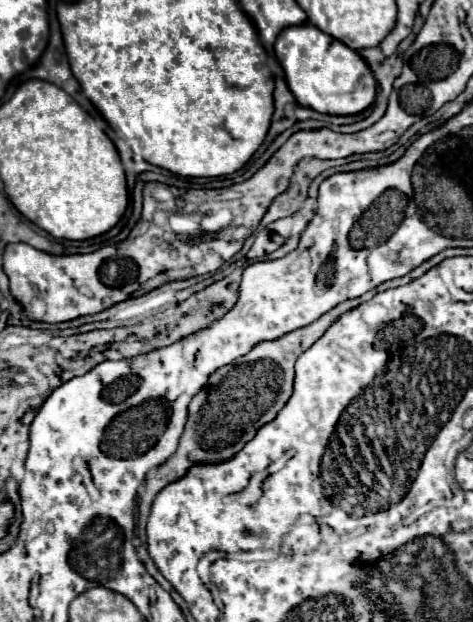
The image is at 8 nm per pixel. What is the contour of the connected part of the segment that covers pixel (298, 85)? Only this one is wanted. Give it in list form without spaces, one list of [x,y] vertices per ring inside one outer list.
[[[312,23],[286,27],[274,43],[274,53],[286,73],[286,83],[296,101],[318,113],[356,115],[376,97],[376,79],[366,61],[338,39],[322,33]]]

